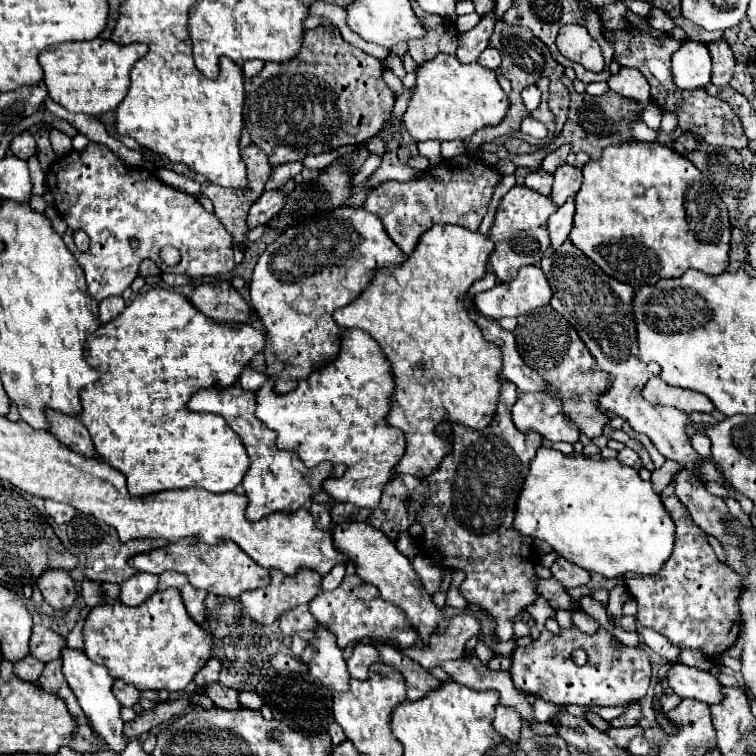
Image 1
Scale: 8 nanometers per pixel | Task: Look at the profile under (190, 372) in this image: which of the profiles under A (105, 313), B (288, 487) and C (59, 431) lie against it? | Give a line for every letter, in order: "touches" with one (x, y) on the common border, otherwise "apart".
A: touches (116, 316)
B: touches (224, 421)
C: touches (90, 437)

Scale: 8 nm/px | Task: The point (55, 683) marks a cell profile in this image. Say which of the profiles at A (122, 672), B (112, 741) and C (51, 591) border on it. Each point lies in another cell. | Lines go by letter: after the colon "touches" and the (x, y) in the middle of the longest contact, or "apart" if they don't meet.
A: apart
B: touches (73, 693)
C: apart

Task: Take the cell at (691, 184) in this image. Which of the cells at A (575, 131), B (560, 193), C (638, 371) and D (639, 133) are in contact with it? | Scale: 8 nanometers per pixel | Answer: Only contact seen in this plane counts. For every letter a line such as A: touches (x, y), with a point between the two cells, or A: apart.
A: touches (608, 146)
B: touches (582, 181)
C: touches (599, 265)
D: touches (645, 141)

